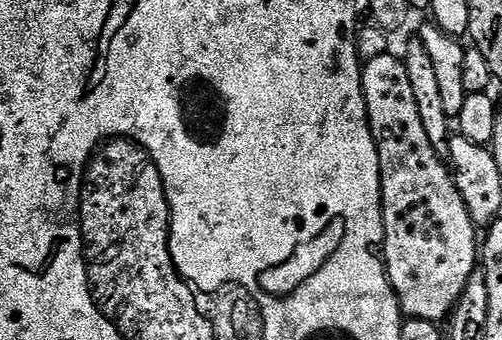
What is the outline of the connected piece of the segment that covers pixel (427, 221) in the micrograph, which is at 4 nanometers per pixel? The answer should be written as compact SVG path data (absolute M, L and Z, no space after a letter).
M376 54L372 59L365 61L362 66L364 79L364 99L368 109L368 123L376 141L376 151L380 157L380 191L382 192L382 208L384 209L384 245L382 257L384 267L388 270L388 279L392 285L396 299L400 301L400 309L408 318L417 318L427 322L443 323L460 303L462 292L470 280L470 276L478 269L478 227L473 222L466 204L456 187L453 171L446 165L445 159L436 153L430 144L430 136L426 136L426 128L422 128L422 116L418 116L418 104L414 101L414 88L410 88L410 76L406 76L406 68L399 57L392 54Z

